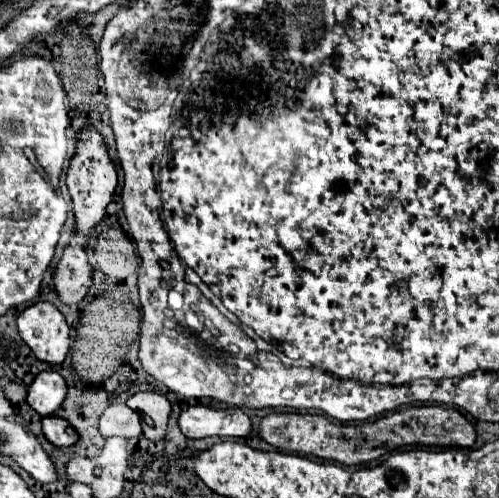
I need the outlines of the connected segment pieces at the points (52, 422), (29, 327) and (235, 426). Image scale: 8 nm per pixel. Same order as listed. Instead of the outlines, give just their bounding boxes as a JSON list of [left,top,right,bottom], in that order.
[[42,416,78,446],[18,302,70,364],[178,406,252,438]]

